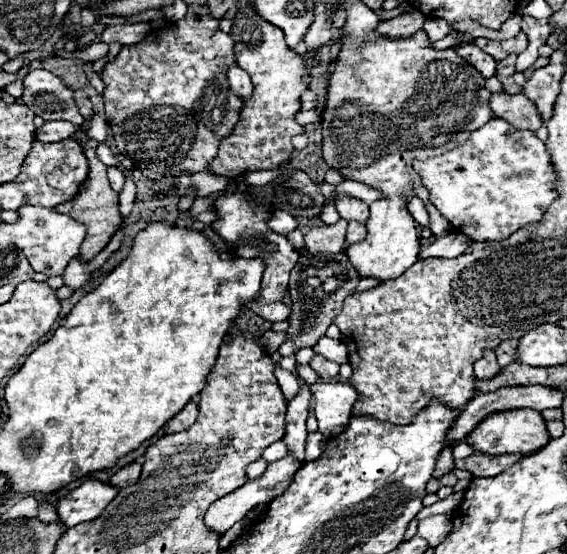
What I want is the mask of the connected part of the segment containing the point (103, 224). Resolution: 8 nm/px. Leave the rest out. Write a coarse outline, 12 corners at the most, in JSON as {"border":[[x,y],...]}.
{"border":[[83,140],[89,174],[71,216],[89,228],[79,256],[89,262],[121,228],[97,142]]}

